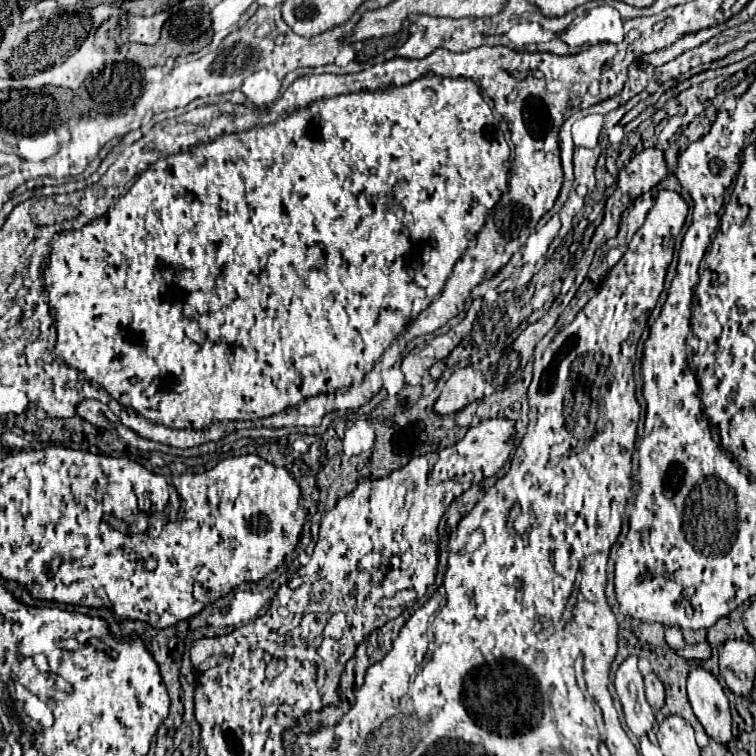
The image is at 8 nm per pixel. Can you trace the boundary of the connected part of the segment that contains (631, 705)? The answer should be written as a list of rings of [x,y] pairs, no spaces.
[[[631,655],[621,663],[615,673],[615,691],[623,705],[627,727],[639,737],[653,727],[655,715],[643,693],[643,677],[637,669],[637,659],[637,655]]]

